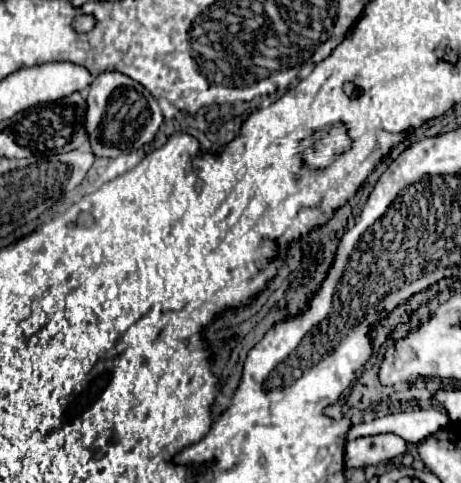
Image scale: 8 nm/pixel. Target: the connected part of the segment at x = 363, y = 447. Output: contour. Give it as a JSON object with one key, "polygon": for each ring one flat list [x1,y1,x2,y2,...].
{"polygon":[[393,433,359,437,347,443,345,447,345,465,347,467,367,467,379,465,389,459,395,459,407,451,407,441]]}

